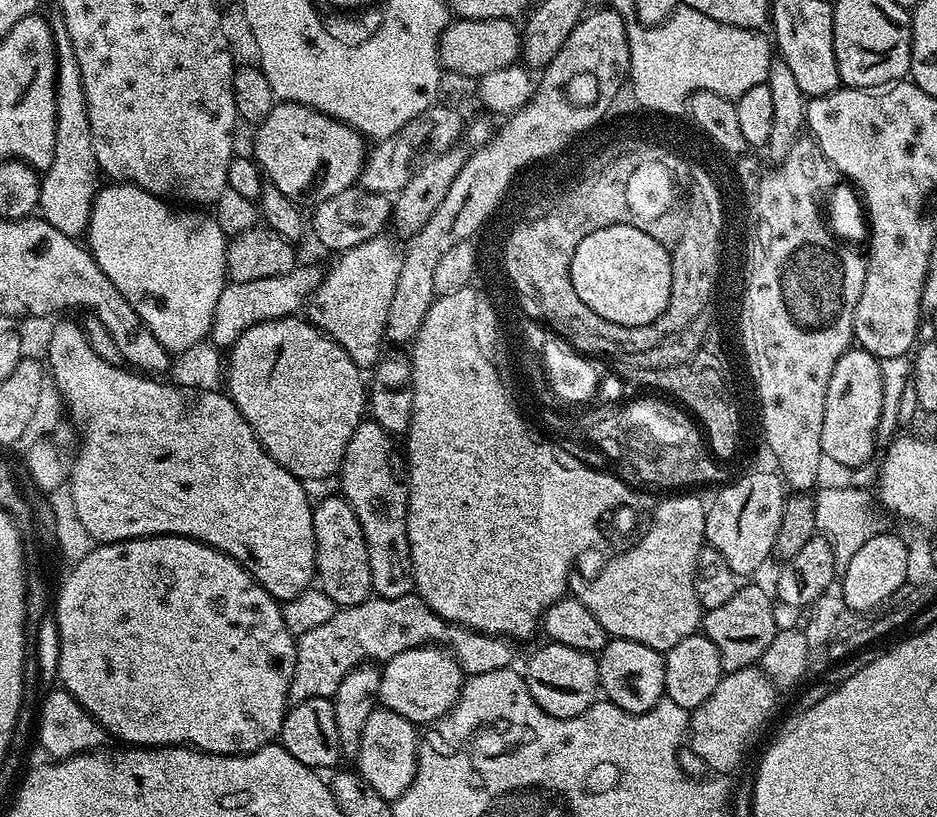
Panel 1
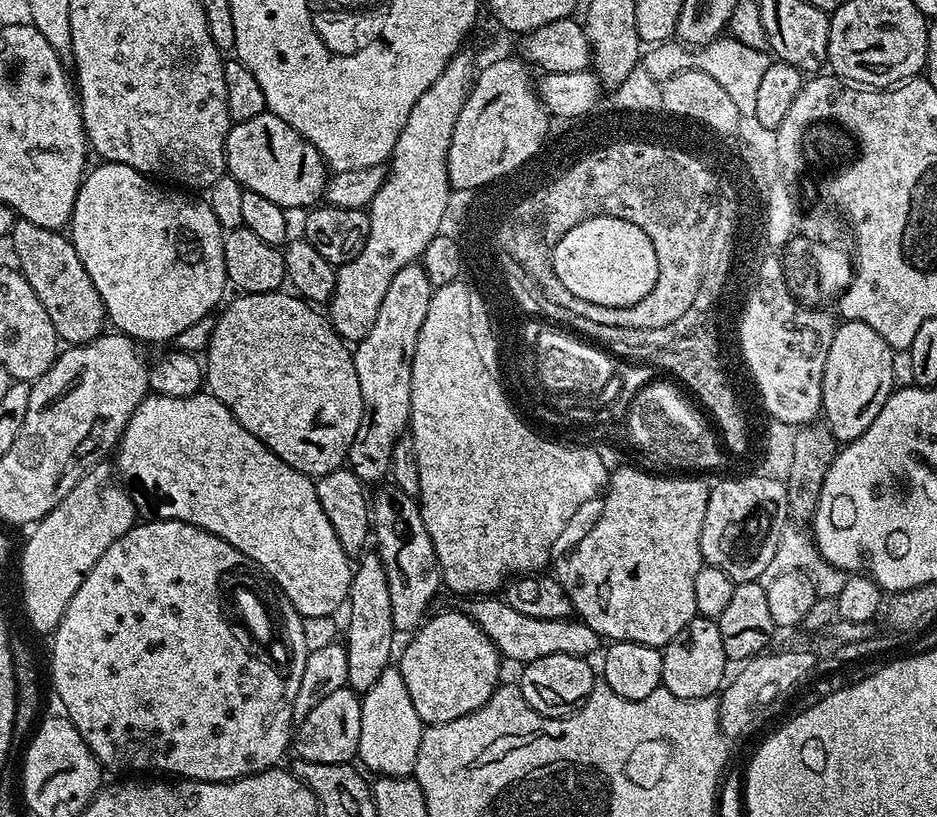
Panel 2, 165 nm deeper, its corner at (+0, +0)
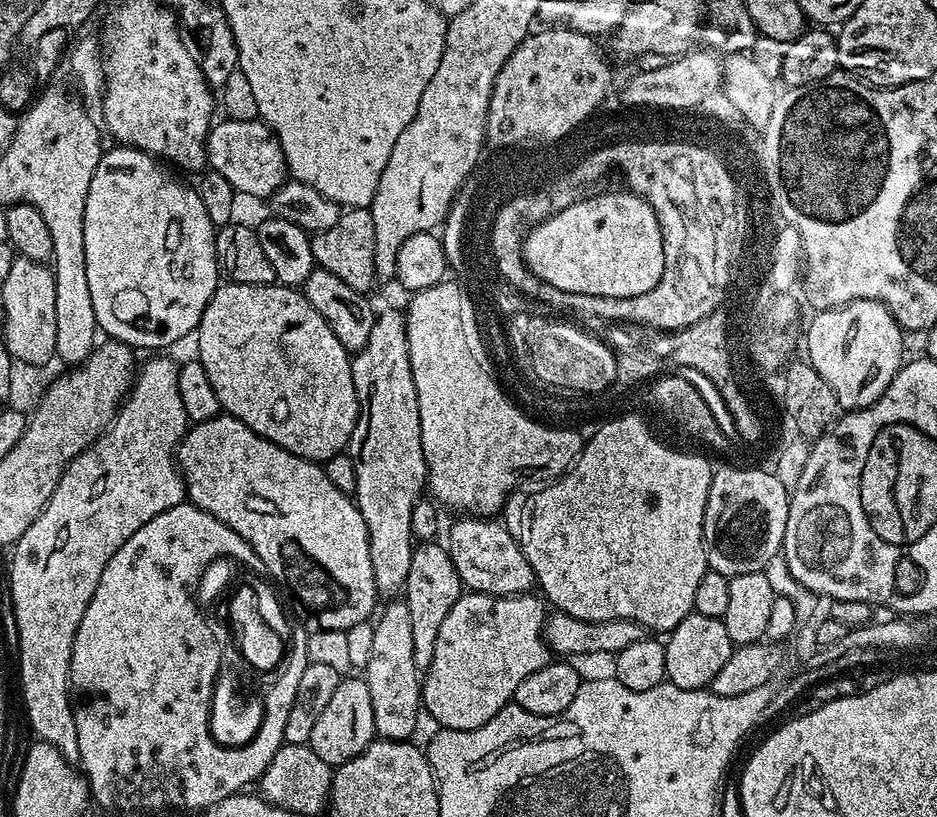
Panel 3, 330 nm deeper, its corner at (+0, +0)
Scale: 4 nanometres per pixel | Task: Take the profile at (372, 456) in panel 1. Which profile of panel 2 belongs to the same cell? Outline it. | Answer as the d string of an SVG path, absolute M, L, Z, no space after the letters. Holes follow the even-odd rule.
M394 486L387 487L377 487L376 496L374 492L370 500L370 524L374 529L374 544L376 540L374 548L386 570L386 582L390 585L390 614L394 618L396 631L400 634L412 634L429 615L428 603L435 598L436 591L441 591L440 567L434 554L434 542L430 542L430 534L426 534L426 526L422 522L417 497L402 494L402 490Z

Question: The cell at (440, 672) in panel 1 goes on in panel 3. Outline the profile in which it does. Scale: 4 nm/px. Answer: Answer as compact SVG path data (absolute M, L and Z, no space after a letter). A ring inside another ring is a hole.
M465 591L458 598L458 602L454 602L454 606L450 606L450 614L446 614L442 627L438 630L438 642L434 642L434 654L430 658L428 667L422 676L423 711L427 715L429 712L437 720L437 725L440 728L449 728L450 730L478 730L478 726L486 726L486 722L490 722L490 718L494 718L494 714L498 714L498 710L502 710L508 704L513 703L522 678L526 678L534 670L542 670L542 666L550 663L548 644L544 641L546 611L544 612L543 607L545 608L545 605L542 603L541 597L536 594L529 594L527 596L491 596L490 594L470 591Z

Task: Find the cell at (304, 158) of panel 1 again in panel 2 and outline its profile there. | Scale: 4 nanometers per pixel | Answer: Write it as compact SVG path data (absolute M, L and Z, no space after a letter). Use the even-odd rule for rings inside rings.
M267 110L258 114L258 118L235 122L229 127L224 163L227 175L243 184L247 191L262 194L262 198L270 198L270 202L285 210L311 209L324 195L326 165L320 152L282 122L282 118Z

